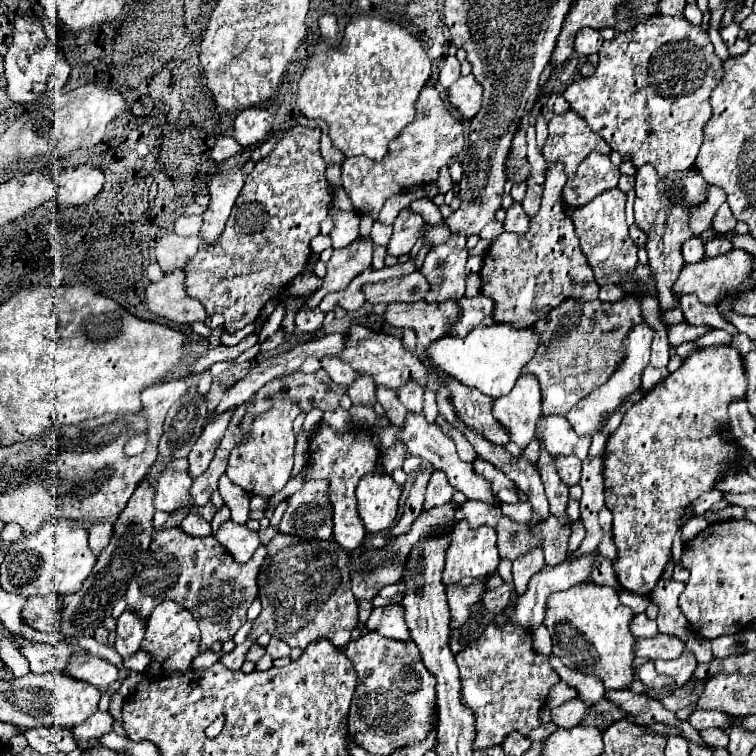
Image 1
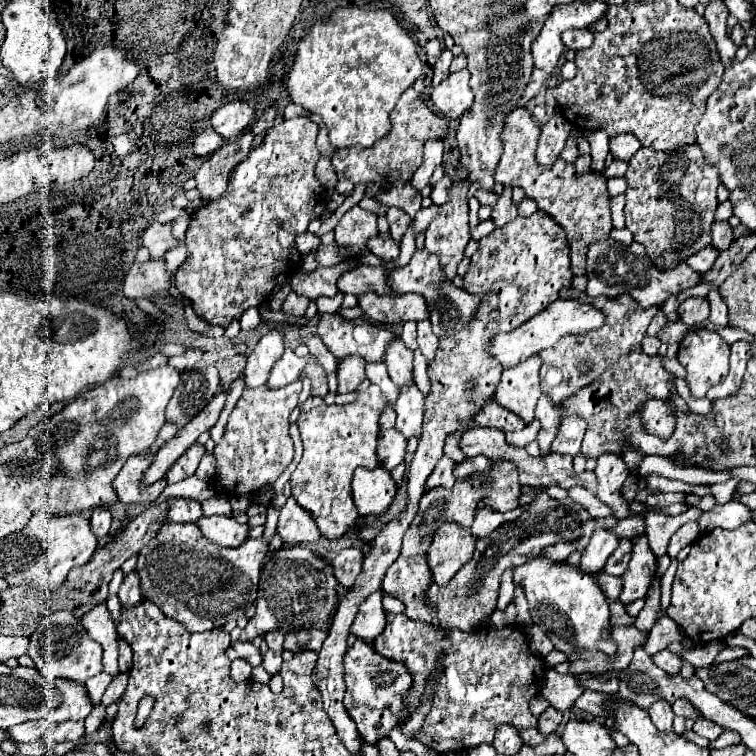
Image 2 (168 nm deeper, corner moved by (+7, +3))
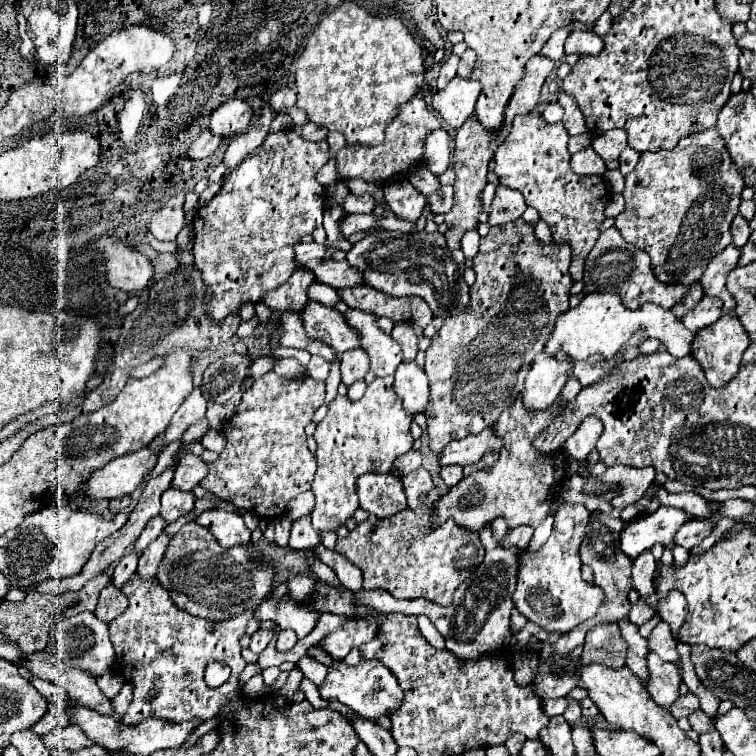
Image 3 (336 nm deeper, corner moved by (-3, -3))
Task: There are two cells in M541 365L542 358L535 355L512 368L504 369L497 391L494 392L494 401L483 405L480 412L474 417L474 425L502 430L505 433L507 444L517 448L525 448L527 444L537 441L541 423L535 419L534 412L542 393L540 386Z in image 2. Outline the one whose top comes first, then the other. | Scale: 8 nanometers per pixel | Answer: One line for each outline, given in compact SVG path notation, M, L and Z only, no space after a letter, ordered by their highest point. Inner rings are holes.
M538 355L504 369L494 401L521 417L525 424L535 419L539 398L541 397L540 369L542 358Z
M495 401L484 404L480 412L475 415L473 422L474 425L502 430L507 444L517 448L525 448L527 444L537 441L538 432L541 430L541 423L538 423L537 419L525 424L521 417Z

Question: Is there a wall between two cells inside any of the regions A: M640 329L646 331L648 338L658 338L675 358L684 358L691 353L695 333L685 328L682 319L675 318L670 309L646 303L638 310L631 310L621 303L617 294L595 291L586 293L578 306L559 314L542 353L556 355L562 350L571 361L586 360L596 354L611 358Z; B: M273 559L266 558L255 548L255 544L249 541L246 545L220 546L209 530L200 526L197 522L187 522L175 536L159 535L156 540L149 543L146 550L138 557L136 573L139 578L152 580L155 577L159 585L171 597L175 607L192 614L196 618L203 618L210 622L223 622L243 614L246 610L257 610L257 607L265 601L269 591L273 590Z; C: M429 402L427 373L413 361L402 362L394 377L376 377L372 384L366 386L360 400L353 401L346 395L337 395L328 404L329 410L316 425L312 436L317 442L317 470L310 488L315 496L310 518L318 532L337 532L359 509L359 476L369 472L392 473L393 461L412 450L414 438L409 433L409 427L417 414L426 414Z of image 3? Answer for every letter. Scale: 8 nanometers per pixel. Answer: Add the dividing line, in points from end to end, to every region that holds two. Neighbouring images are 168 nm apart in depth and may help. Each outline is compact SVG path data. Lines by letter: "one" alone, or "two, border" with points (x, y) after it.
A: one
B: two, border (170, 537), (157, 566), (156, 576)
C: two, border (394, 377), (392, 382), (394, 392), (401, 402), (402, 409), (413, 418)

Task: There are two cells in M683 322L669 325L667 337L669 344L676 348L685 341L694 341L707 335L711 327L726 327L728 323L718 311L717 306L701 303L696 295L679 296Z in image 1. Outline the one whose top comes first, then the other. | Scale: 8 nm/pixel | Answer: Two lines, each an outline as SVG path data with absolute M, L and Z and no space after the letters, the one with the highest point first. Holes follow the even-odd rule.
M696 295L679 296L683 322L693 326L726 327L728 323L718 311L717 306L701 303Z
M681 322L674 325L669 325L667 337L669 344L676 348L685 341L694 341L698 338L707 335L711 331L708 326L693 326L688 323Z

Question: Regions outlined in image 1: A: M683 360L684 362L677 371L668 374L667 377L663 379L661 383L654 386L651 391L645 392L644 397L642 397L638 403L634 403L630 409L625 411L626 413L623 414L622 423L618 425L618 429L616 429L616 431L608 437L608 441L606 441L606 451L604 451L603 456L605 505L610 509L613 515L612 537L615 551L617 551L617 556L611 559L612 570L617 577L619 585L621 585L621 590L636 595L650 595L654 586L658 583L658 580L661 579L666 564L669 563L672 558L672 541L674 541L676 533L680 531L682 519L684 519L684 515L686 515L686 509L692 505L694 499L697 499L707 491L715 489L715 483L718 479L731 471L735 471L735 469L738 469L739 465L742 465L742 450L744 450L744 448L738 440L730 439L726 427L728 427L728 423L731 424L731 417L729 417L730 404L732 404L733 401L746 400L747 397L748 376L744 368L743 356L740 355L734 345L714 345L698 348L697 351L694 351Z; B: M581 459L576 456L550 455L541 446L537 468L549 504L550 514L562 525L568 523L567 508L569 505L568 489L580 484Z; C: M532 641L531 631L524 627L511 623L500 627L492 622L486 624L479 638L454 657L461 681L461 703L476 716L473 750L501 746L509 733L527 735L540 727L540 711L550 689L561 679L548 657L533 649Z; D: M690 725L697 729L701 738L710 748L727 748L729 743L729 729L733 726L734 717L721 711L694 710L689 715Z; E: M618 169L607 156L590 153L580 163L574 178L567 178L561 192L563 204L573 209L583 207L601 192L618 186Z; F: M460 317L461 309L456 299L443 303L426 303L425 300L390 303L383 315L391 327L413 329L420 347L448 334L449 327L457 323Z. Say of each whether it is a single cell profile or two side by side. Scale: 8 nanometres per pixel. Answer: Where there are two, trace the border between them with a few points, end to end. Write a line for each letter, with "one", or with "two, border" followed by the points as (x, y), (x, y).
A: one
B: two, border (553, 456), (557, 475), (568, 487)
C: one
D: two, border (727, 731), (723, 728), (710, 727), (704, 728), (699, 732)
E: one
F: one

